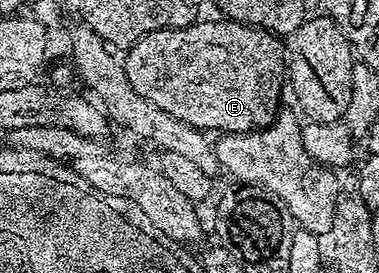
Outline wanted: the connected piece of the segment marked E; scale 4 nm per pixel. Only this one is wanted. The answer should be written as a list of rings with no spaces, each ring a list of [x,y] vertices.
[[[227,18],[204,19],[197,19],[195,24],[185,28],[154,30],[154,34],[146,34],[146,38],[142,38],[134,47],[127,49],[125,56],[128,57],[123,57],[122,63],[126,70],[126,78],[130,78],[130,86],[134,86],[134,90],[138,90],[138,94],[142,94],[142,98],[150,98],[150,102],[154,102],[154,106],[158,106],[175,116],[175,118],[181,119],[182,122],[186,122],[190,126],[199,128],[208,134],[213,134],[212,132],[239,134],[241,132],[255,132],[265,128],[276,119],[282,108],[282,105],[280,105],[280,87],[285,87],[286,84],[286,48],[281,37],[276,36],[273,32],[255,28],[252,24],[240,24],[237,20]]]

